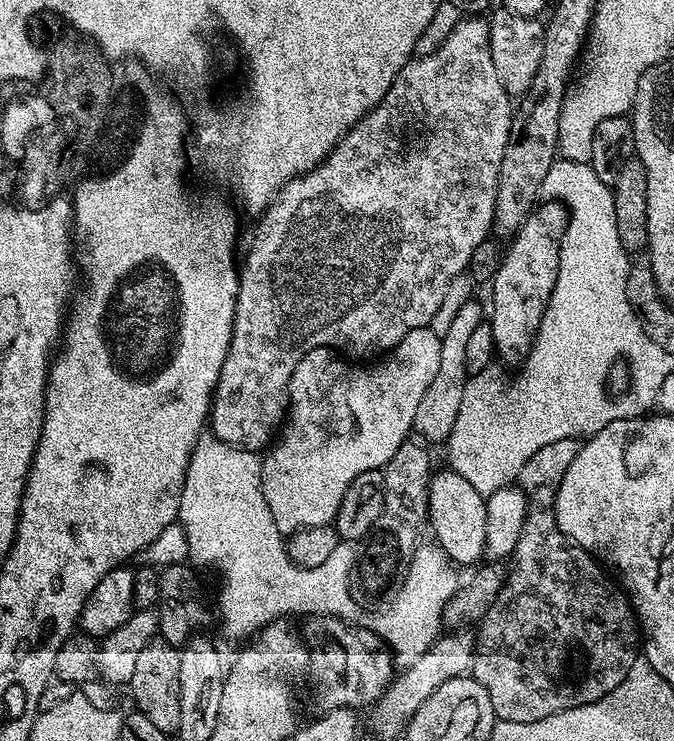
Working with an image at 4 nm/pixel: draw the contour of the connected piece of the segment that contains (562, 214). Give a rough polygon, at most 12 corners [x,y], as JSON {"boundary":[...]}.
{"boundary":[[543,204],[490,281],[495,355],[532,349],[570,212]]}

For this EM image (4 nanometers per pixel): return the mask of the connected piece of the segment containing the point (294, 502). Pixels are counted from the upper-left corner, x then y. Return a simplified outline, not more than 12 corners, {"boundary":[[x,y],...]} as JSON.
{"boundary":[[431,326],[294,366],[260,465],[282,534],[331,525],[413,431]]}

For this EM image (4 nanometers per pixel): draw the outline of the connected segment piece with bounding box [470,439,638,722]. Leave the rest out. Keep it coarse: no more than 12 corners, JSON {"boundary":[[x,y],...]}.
{"boundary":[[579,439],[522,466],[524,532],[475,633],[497,720],[610,694],[629,597],[561,534]]}

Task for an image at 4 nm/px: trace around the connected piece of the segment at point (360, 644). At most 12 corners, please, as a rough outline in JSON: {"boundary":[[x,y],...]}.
{"boundary":[[321,615],[307,633],[316,704],[367,709],[394,679],[371,627]]}

